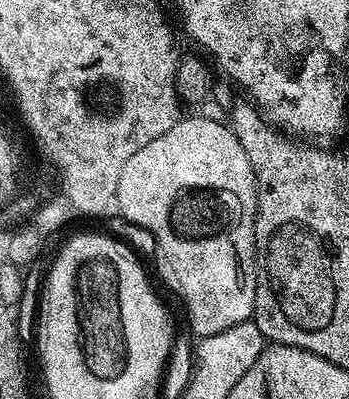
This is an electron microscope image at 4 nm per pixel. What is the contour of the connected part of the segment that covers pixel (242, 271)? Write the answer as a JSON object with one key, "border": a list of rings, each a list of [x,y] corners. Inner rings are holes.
{"border":[[[190,117],[176,121],[169,133],[133,156],[121,186],[121,206],[123,202],[123,214],[133,225],[155,237],[171,269],[171,278],[187,305],[191,326],[204,339],[246,322],[256,313],[255,293],[261,274],[255,271],[255,217],[261,214],[261,186],[250,156],[230,125]]]}

